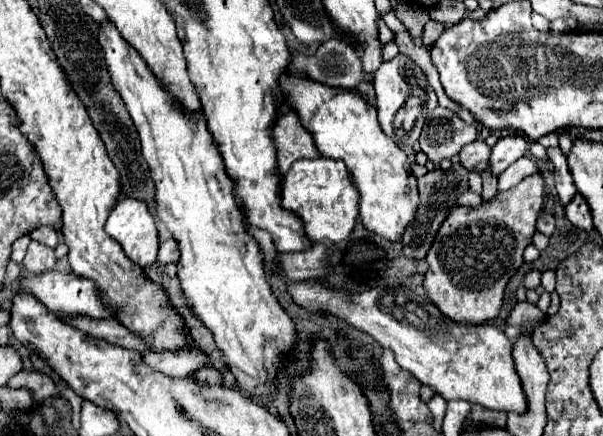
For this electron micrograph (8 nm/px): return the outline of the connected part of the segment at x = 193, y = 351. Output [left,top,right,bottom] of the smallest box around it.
[144,341,212,377]

